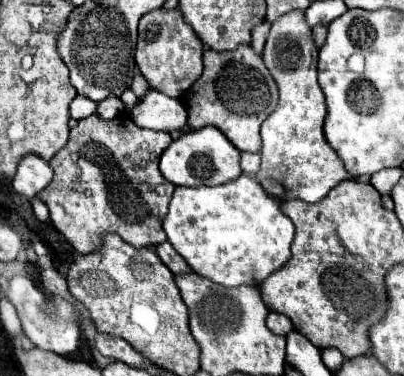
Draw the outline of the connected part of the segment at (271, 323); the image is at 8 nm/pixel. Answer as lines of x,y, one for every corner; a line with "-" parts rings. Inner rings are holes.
269,313
269,317
267,317
267,327
273,331
273,333
277,333
277,335
289,335
291,331
293,331
293,323
289,321
289,317
285,317
285,315
281,315
281,313

